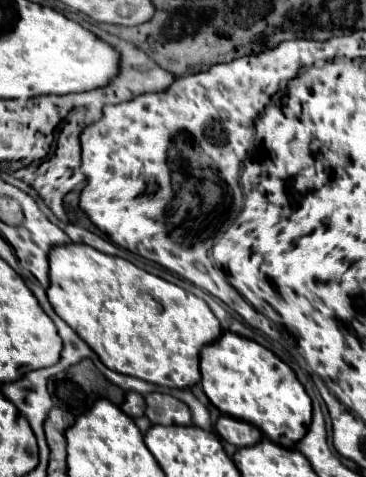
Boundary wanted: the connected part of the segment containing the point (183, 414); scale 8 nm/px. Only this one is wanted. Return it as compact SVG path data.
M149 393L145 395L145 401L145 415L151 419L153 425L191 425L189 407L173 395Z

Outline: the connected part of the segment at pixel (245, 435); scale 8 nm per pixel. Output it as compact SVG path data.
M223 415L217 421L217 431L227 443L233 443L237 447L249 447L261 439L261 431L255 425L229 415Z

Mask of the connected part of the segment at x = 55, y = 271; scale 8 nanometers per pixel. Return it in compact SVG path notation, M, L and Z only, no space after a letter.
M69 243L53 247L49 251L49 265L51 285L47 289L47 297L55 313L99 355L105 367L155 385L177 389L193 387L201 379L199 351L203 345L213 343L213 339L221 335L219 319L203 299L135 267L121 257L105 255L89 245Z

